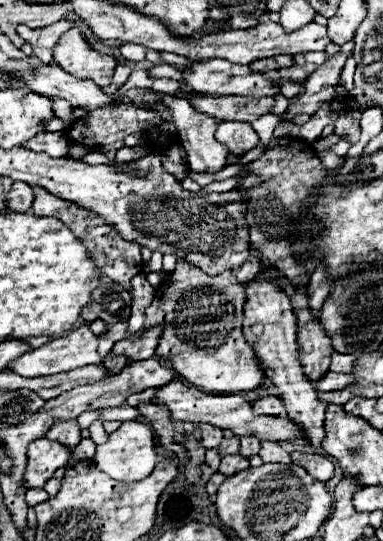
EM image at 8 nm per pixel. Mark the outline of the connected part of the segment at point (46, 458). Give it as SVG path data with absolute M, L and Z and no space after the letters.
M39 438L29 444L27 452L27 470L23 484L27 488L43 488L45 482L67 462L71 460L71 448L65 448L59 442Z

